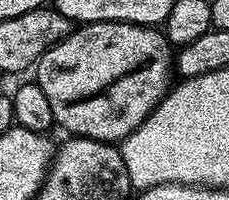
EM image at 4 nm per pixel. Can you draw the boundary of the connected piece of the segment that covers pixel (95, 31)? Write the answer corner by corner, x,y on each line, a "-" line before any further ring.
84,23
40,57
33,68
33,79
49,100
60,128
63,126
75,137
114,144
126,139
150,117
169,90
171,71
173,75
173,48
162,30
142,27
140,23

